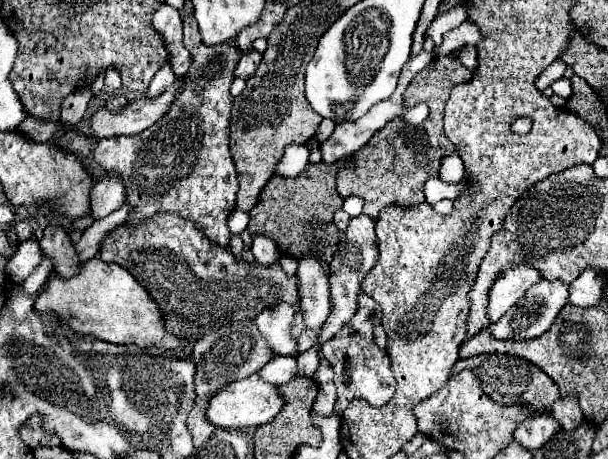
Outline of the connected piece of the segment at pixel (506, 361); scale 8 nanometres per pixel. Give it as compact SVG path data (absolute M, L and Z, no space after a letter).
M488 353L488 355L474 355L468 359L460 359L452 367L452 375L470 369L478 379L482 391L498 405L526 405L534 413L544 413L550 409L550 405L560 397L558 385L536 365L522 357L512 357L512 355L498 355L498 353Z

